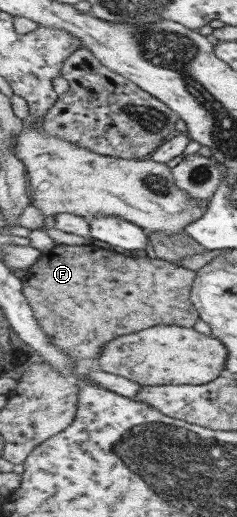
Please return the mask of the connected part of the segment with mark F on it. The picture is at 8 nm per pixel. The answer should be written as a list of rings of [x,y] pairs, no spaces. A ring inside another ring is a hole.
[[[96,243],[55,245],[51,250],[43,251],[36,265],[27,270],[23,292],[44,332],[57,347],[77,360],[92,358],[97,361],[105,346],[118,337],[163,324],[193,328],[201,318],[191,300],[197,274],[197,270],[186,269],[152,254],[126,256],[112,249],[100,248]]]

